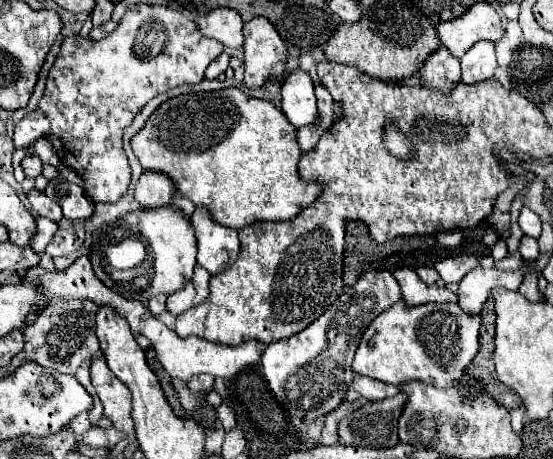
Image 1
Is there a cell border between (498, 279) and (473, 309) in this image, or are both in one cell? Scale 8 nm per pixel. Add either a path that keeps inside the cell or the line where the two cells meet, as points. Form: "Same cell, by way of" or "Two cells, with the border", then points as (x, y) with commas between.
Same cell, by way of (473, 298)

